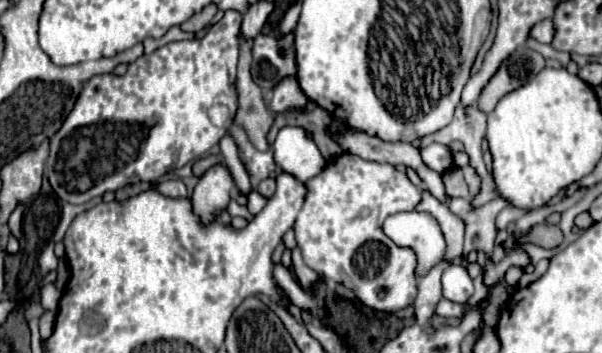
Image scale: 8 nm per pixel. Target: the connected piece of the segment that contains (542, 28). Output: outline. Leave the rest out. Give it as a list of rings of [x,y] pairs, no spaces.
[[[547,18],[547,20],[537,22],[537,24],[531,28],[529,36],[531,36],[531,38],[535,38],[535,40],[539,40],[539,42],[543,42],[543,44],[549,44],[549,42],[551,42],[551,36],[553,36],[551,20]]]

